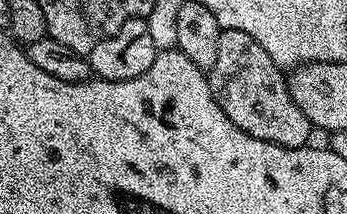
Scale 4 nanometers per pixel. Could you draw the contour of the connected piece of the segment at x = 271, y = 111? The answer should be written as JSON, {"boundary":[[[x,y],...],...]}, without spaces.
{"boundary":[[[242,29],[221,30],[218,37],[218,57],[214,57],[214,65],[207,72],[207,77],[214,101],[218,101],[222,113],[226,113],[226,117],[230,117],[230,121],[234,121],[234,125],[250,137],[258,137],[258,141],[283,147],[302,147],[311,140],[308,138],[314,134],[314,128],[306,113],[302,113],[302,109],[294,105],[285,72],[273,61],[270,53],[266,53],[266,49],[262,49],[262,45],[258,45],[258,41],[250,37],[250,33],[242,33]]]}

